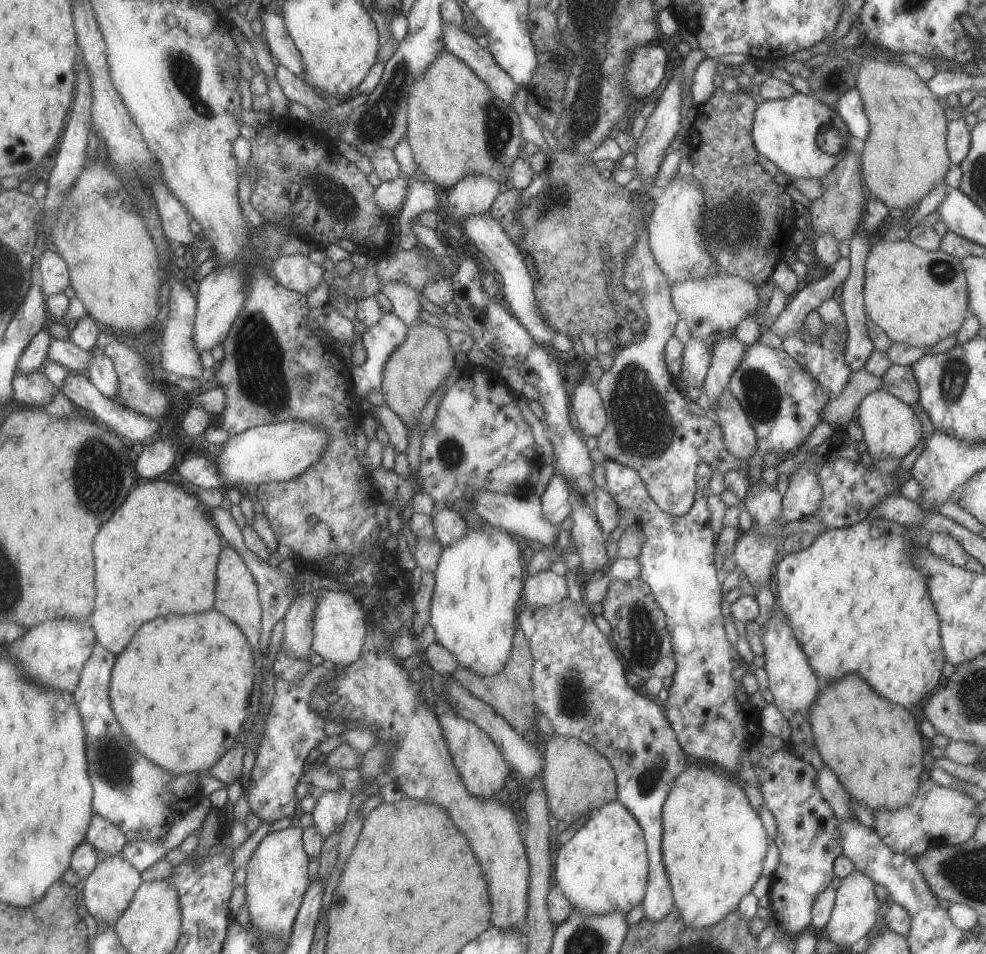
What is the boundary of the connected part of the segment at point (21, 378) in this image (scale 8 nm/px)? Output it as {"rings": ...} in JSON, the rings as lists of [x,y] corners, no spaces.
{"rings":[[[41,370],[22,373],[13,378],[13,398],[30,408],[44,408],[52,402],[57,388]]]}

